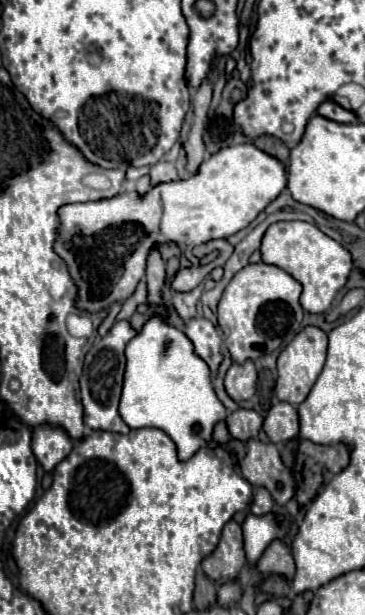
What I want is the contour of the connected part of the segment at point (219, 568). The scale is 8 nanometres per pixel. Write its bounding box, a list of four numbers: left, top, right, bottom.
[201,519,245,583]

